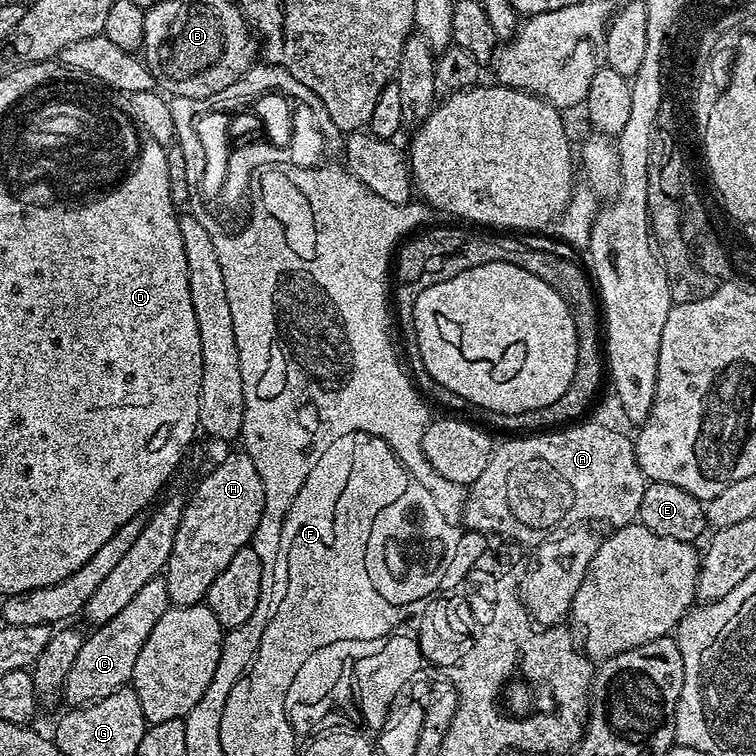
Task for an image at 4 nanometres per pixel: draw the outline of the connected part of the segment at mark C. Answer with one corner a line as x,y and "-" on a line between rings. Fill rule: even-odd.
163,575
150,578
150,582
146,582
146,586
142,586
142,590
138,590
138,594
134,594
134,599
120,613
114,614
114,618
110,618
110,622
99,625
93,631
96,633
85,639
82,650
78,650
78,654
74,658
74,666
70,666
70,674
64,683
63,699
69,700
67,702
69,705
83,706
106,698
117,692
119,688
125,687
132,679
134,662
138,662
138,654
142,650
146,638
150,638
150,630
154,630
158,618
162,618
162,614
166,614
168,607
170,607
170,601
168,599
167,579

